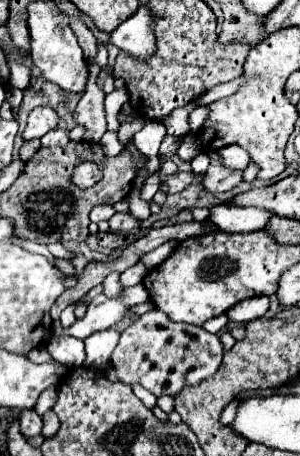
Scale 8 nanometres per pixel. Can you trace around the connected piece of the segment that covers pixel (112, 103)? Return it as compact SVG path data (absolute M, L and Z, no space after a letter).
M126 88L115 89L105 97L105 111L108 130L117 132L120 127L118 121L118 113L120 112L124 103L129 101L129 94Z

